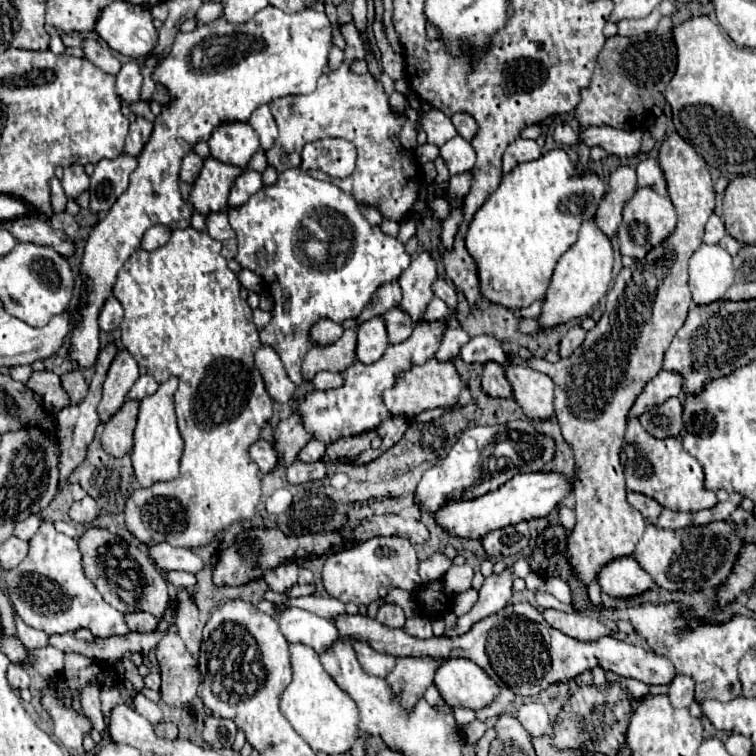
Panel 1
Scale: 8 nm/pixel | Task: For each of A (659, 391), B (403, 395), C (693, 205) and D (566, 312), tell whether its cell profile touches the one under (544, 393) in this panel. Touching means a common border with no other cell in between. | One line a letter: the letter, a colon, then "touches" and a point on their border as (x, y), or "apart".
A: apart
B: apart
C: touches (545, 374)
D: apart

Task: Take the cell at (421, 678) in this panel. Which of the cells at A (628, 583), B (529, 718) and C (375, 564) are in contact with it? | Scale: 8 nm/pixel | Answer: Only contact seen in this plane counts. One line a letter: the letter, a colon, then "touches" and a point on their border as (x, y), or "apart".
A: apart
B: apart
C: apart

